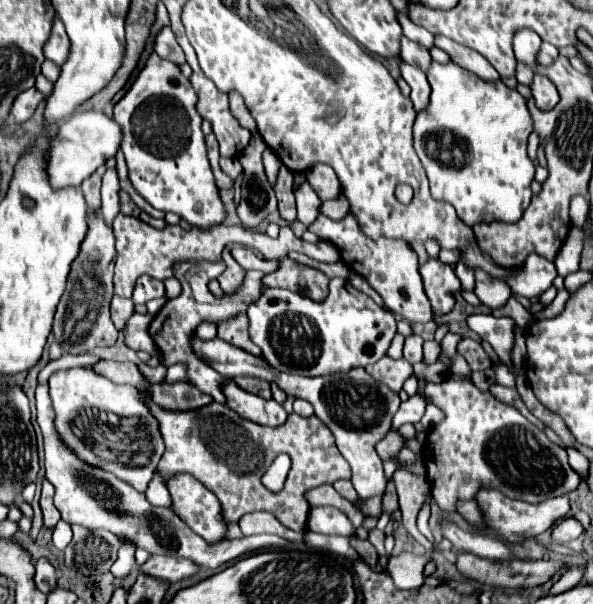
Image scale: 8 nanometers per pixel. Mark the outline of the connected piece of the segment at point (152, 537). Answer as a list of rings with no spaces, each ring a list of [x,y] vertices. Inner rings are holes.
[[[39,384],[37,398],[37,422],[41,426],[45,438],[45,470],[47,480],[55,486],[55,506],[61,512],[61,520],[67,524],[81,524],[85,528],[105,528],[119,538],[133,542],[137,548],[147,550],[149,554],[167,554],[193,560],[199,568],[219,568],[229,560],[239,556],[265,550],[265,548],[281,548],[283,538],[271,534],[245,536],[239,540],[223,540],[219,544],[207,544],[201,536],[197,536],[191,528],[187,528],[171,508],[159,508],[147,502],[145,494],[137,492],[125,480],[111,476],[111,472],[103,472],[101,468],[91,468],[67,448],[59,440],[55,432],[55,410],[49,398],[49,386]]]

